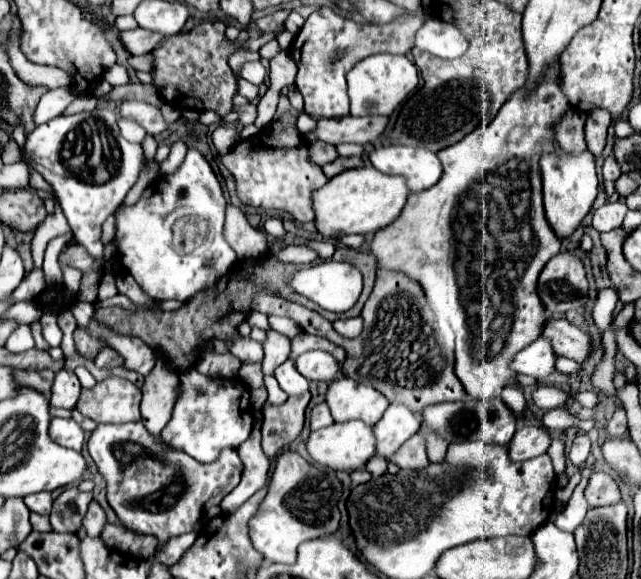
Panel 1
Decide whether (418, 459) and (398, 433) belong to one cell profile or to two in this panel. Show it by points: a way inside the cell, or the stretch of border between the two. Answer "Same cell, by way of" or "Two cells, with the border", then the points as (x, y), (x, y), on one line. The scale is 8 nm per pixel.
Two cells, with the border (388, 459), (407, 440), (409, 440), (411, 436), (414, 436), (415, 434), (417, 434), (417, 432), (421, 431)

